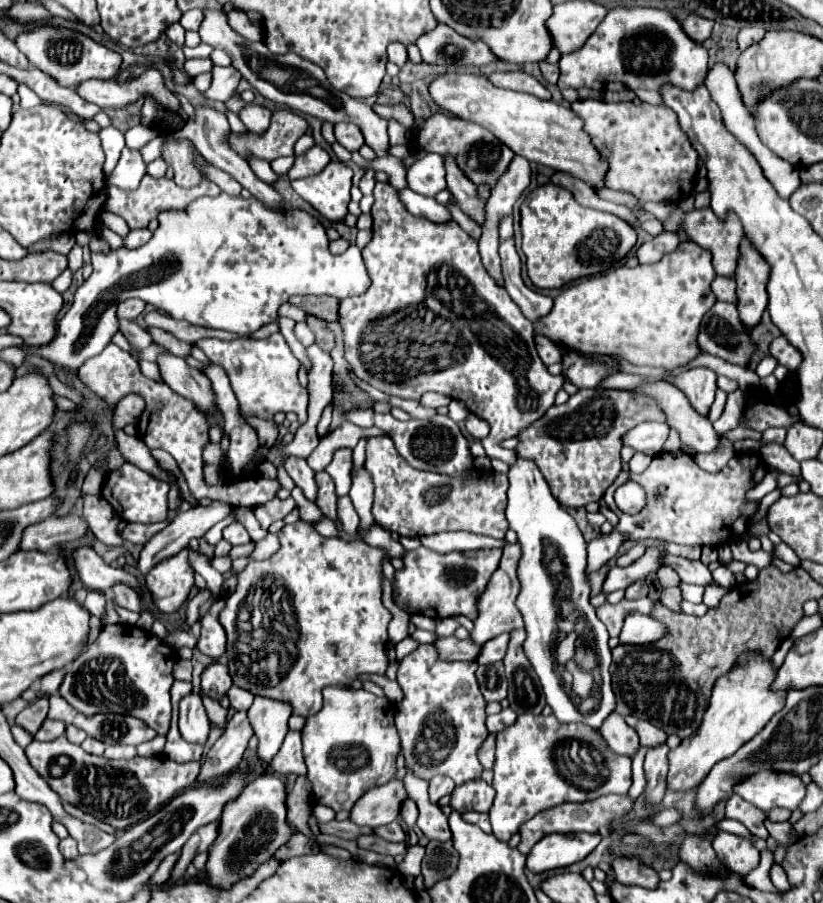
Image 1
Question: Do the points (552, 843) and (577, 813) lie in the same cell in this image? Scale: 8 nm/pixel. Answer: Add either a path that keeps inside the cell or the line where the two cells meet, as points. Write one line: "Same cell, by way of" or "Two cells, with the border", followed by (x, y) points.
Two cells, with the border (526, 855), (547, 834), (576, 835), (581, 832), (598, 833)

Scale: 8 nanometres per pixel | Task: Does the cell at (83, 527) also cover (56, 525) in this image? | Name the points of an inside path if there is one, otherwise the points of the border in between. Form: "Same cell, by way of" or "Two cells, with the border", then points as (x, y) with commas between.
Same cell, by way of (70, 525)

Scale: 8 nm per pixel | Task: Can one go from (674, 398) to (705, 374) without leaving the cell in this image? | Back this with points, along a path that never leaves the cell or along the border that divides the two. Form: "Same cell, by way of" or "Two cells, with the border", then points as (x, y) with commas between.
Two cells, with the border (674, 383), (687, 397), (690, 407), (694, 408), (694, 413), (699, 413), (702, 417), (708, 417)

